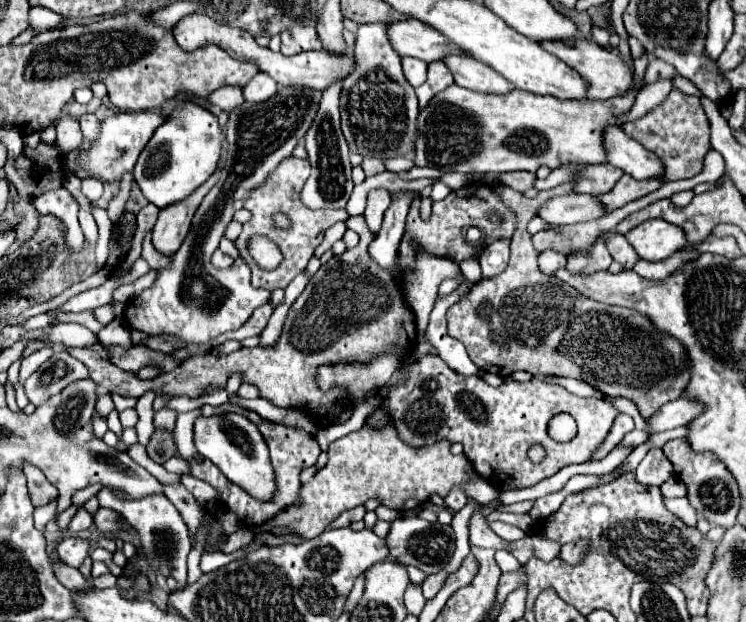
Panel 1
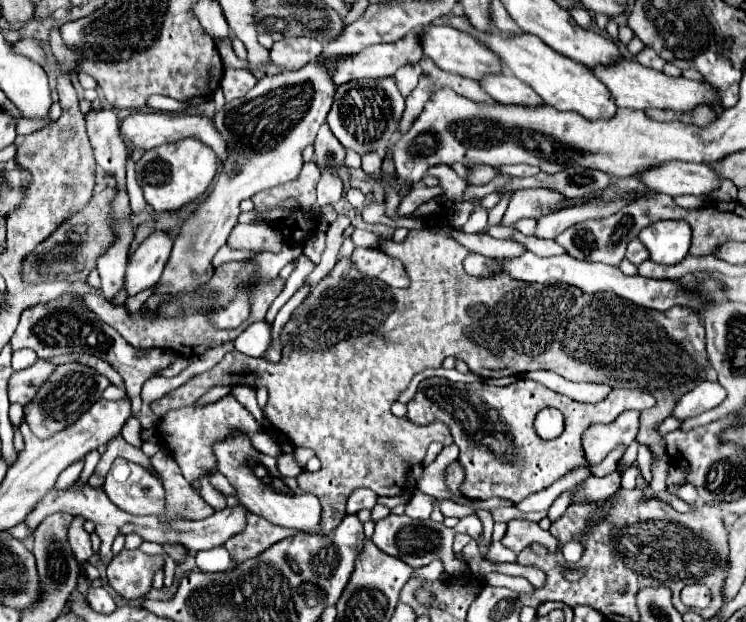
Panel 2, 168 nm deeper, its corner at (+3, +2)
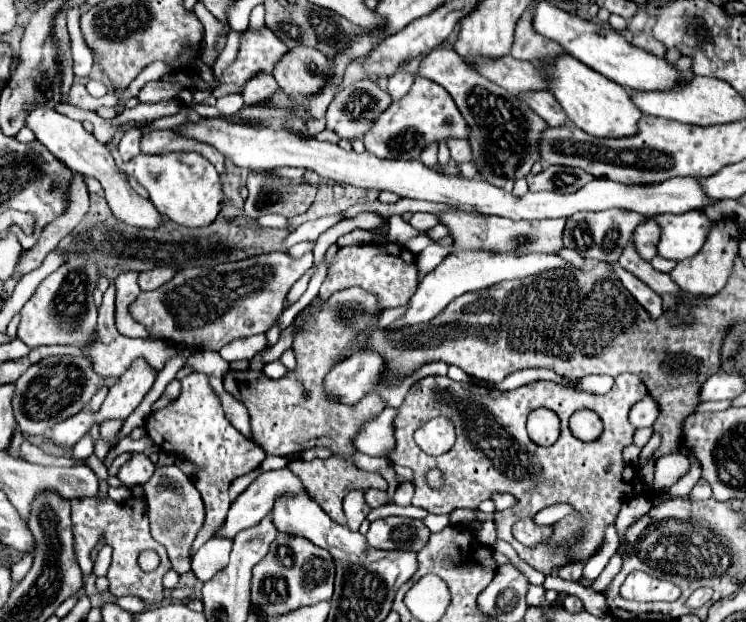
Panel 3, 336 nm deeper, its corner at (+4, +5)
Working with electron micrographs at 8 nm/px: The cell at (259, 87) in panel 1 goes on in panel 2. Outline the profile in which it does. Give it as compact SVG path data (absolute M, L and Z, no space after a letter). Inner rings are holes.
M224 64L222 70L222 90L224 90L224 98L226 102L234 100L234 98L242 98L250 88L254 88L256 84L256 76L252 76L248 70L232 70L230 66Z

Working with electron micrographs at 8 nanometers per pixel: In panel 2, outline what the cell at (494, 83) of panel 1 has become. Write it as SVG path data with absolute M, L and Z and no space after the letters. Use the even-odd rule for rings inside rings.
M498 74L498 76L486 76L482 82L482 88L496 100L502 104L526 104L526 106L542 106L542 98L528 86L522 84L516 76L506 76L506 74Z

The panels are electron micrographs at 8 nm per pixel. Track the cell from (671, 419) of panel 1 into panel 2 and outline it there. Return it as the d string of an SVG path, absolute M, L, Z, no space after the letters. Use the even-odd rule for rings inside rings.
M704 380L702 384L698 384L692 392L684 394L676 408L674 408L674 414L676 418L692 418L692 416L698 416L710 408L716 408L722 400L726 398L726 390L716 382L716 380Z

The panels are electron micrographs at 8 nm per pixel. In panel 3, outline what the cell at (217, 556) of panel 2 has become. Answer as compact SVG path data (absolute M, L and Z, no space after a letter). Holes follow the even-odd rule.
M215 537L209 539L195 555L193 555L193 573L197 579L203 583L209 581L219 569L223 569L229 561L229 551L231 551L231 539Z

